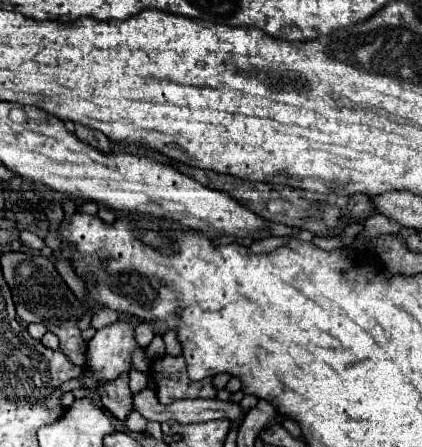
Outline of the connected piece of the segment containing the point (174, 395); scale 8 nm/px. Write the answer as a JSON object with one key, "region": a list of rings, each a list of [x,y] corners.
{"region":[[[162,355],[152,359],[150,377],[156,383],[160,403],[172,403],[176,399],[214,399],[218,393],[212,385],[214,377],[198,381],[200,387],[194,387],[194,381],[188,377],[184,355]]]}

